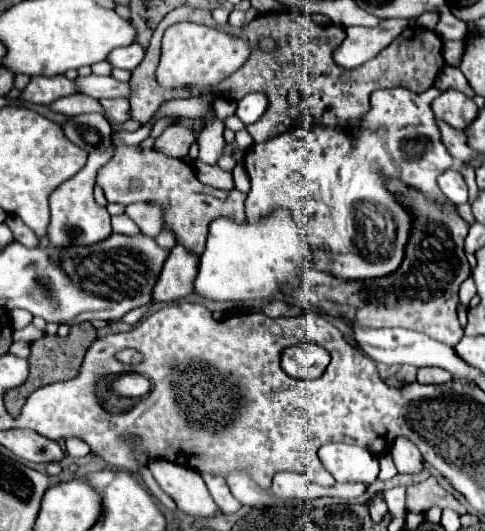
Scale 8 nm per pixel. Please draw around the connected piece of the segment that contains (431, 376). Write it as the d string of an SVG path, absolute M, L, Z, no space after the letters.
M425 367L425 369L419 369L419 381L421 383L447 383L451 381L453 377L443 371L443 369L437 369L437 367Z

